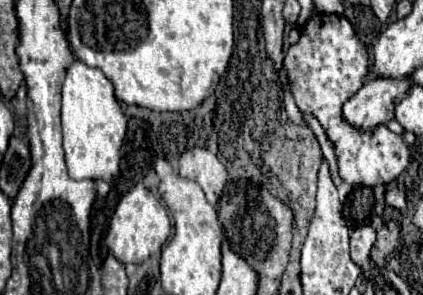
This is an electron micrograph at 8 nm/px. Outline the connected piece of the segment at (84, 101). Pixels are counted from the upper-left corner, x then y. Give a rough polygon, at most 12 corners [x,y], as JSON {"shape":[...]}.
{"shape":[[75,60],[61,86],[73,180],[119,174],[127,120],[101,70]]}

